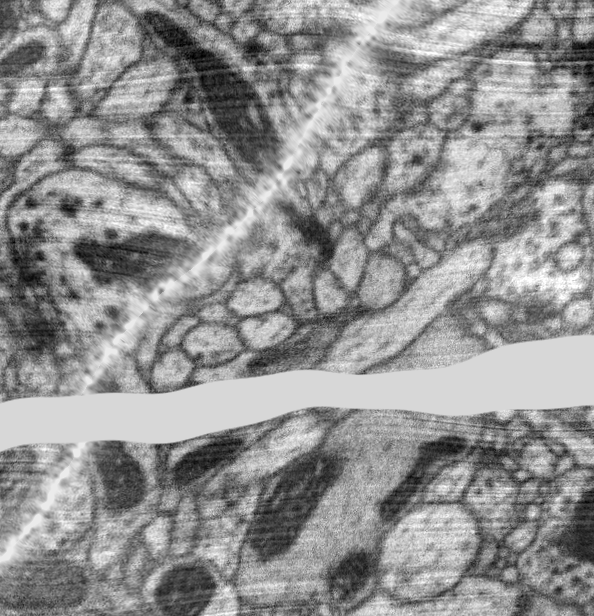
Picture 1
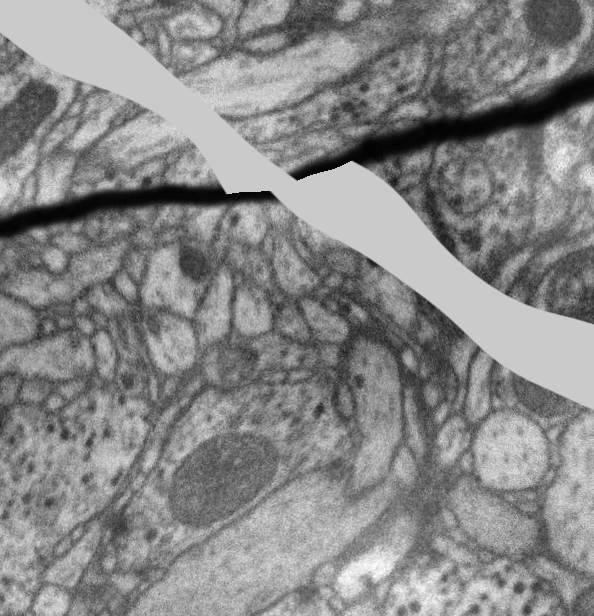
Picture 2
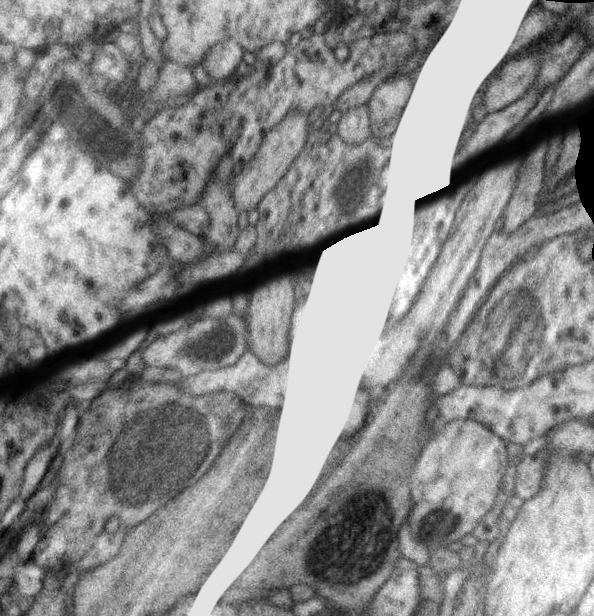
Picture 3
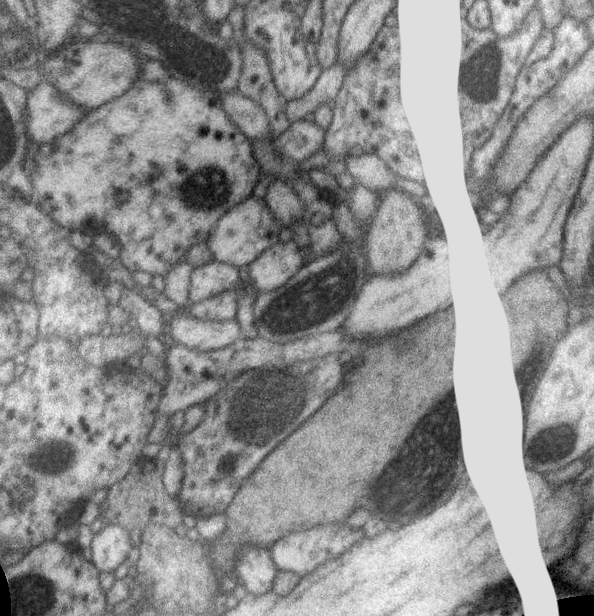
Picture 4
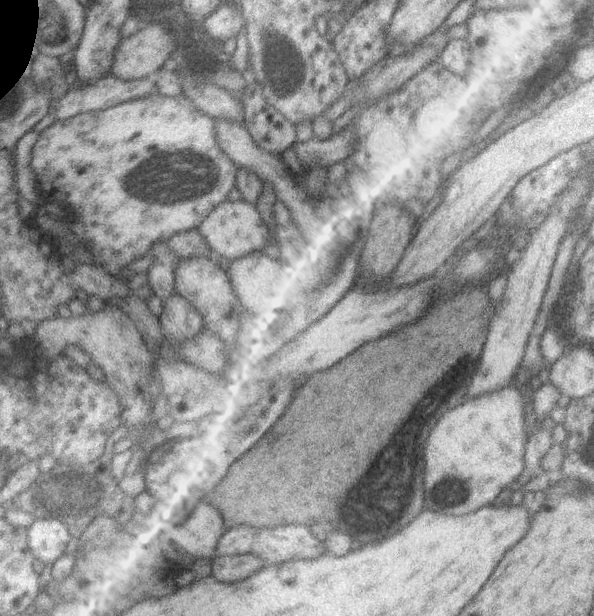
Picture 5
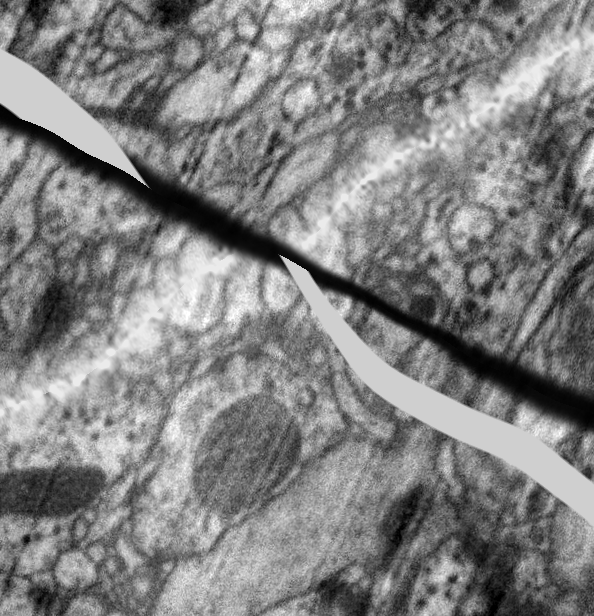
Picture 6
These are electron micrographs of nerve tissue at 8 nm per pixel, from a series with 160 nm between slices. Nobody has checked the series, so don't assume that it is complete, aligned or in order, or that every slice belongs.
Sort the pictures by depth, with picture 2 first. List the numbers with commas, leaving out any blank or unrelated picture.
2, 6, 3, 4, 5, 1

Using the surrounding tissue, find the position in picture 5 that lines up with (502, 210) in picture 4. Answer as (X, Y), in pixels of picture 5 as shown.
(462, 239)

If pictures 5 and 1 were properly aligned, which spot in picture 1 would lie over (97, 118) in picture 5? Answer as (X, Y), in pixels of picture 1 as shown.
(60, 178)

